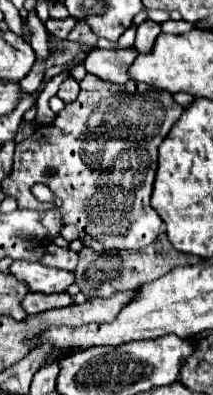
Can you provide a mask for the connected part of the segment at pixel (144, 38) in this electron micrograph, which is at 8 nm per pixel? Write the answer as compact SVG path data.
M147 19L137 27L137 39L135 39L135 49L139 53L149 53L153 47L153 41L157 39L157 35L161 33L161 25Z

